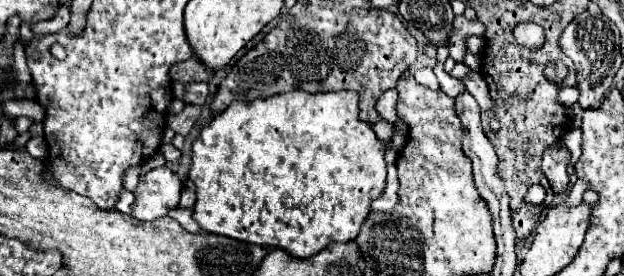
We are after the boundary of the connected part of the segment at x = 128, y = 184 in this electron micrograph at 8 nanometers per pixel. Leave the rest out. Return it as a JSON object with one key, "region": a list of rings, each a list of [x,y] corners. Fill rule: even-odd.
{"region":[[[136,164],[136,166],[132,166],[132,168],[128,168],[128,170],[126,170],[124,180],[122,180],[124,190],[130,190],[130,192],[132,192],[132,190],[138,186],[138,176],[140,176],[140,170],[142,170],[142,164]]]}

